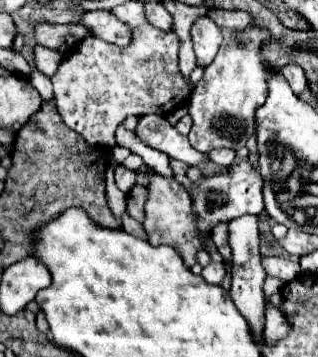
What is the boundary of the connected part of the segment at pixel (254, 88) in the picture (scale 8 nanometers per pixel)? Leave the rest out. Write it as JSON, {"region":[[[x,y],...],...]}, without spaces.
{"region":[[[247,27],[235,31],[229,41],[219,47],[215,61],[205,67],[201,81],[195,85],[189,99],[189,115],[193,117],[193,127],[189,131],[189,143],[193,149],[207,153],[215,147],[241,149],[247,139],[255,133],[255,111],[267,99],[267,75],[261,59],[263,43],[271,41],[271,33]]]}

